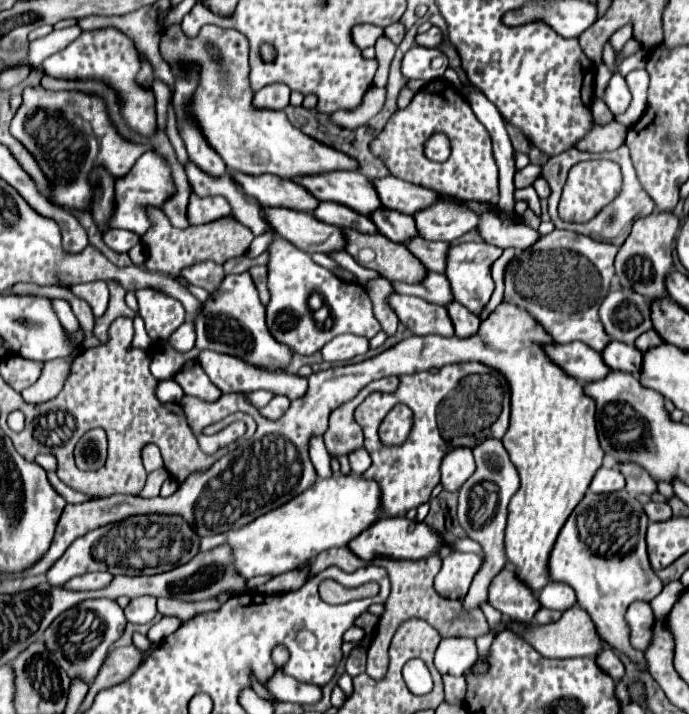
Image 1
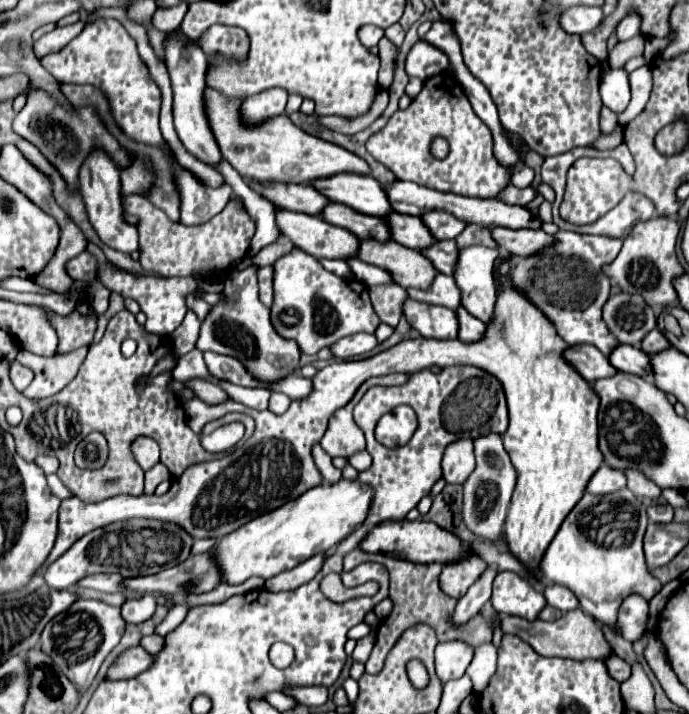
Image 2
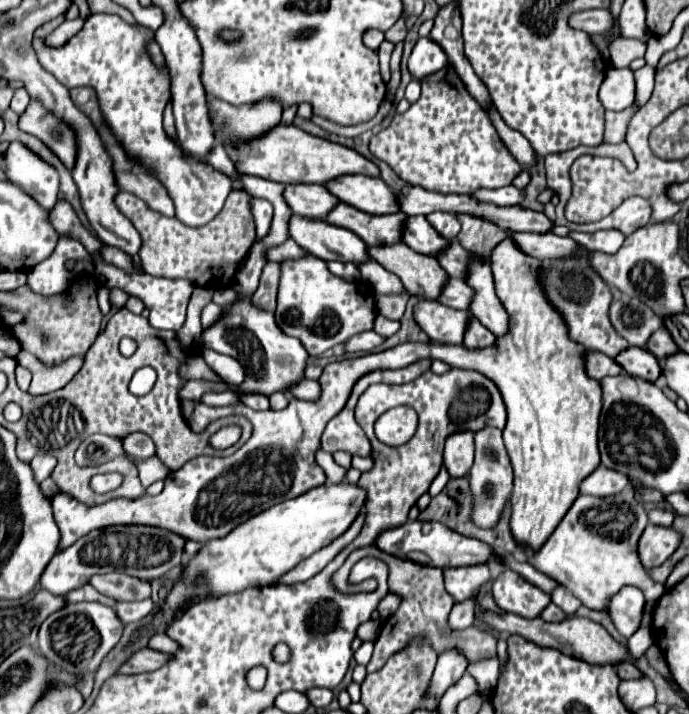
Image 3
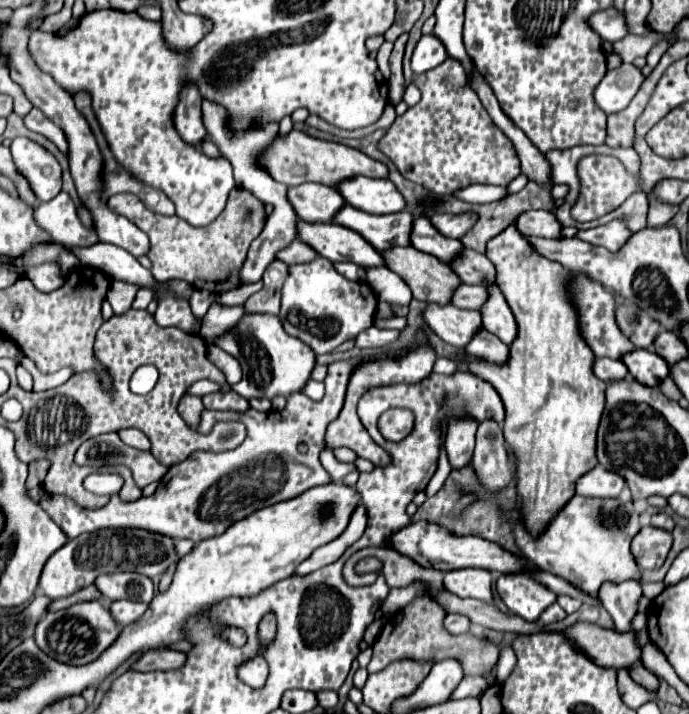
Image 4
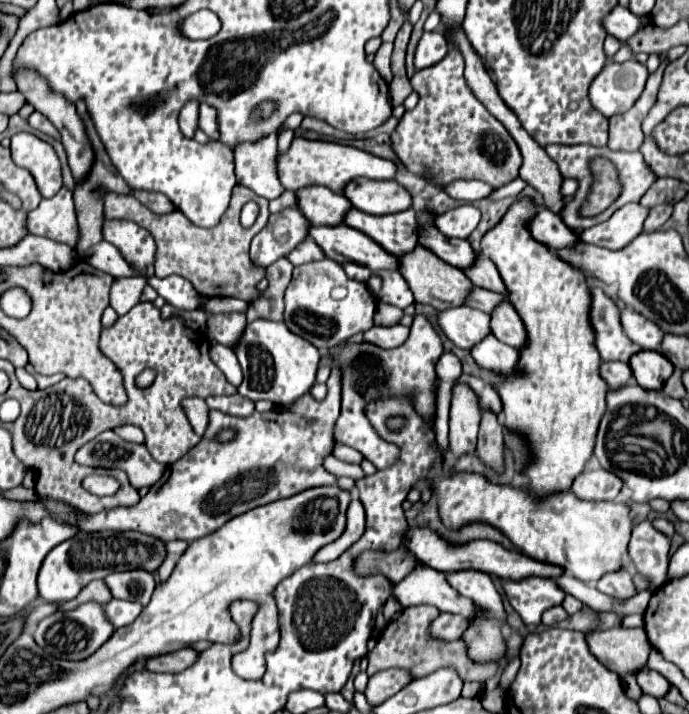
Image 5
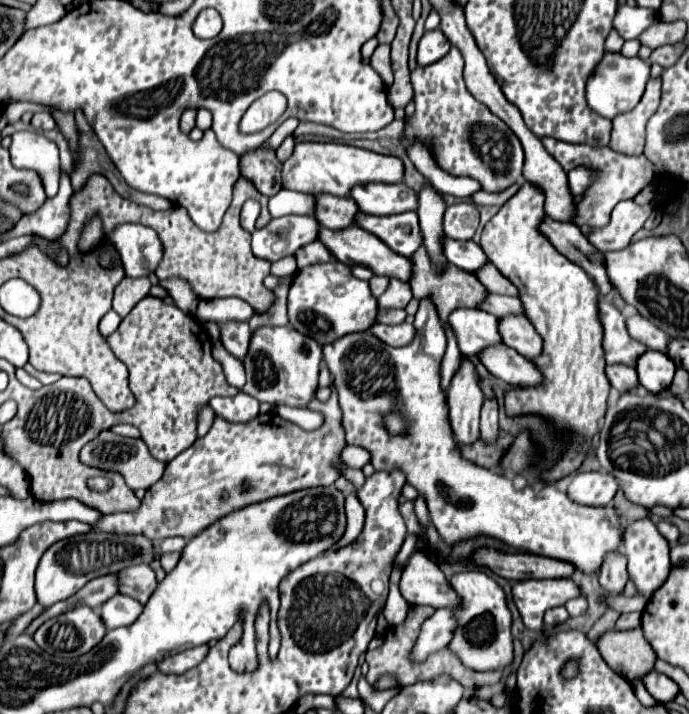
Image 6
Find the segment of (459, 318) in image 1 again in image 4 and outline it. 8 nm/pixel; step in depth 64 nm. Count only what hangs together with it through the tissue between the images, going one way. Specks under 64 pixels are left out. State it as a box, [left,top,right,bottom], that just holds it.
[466,330,508,364]

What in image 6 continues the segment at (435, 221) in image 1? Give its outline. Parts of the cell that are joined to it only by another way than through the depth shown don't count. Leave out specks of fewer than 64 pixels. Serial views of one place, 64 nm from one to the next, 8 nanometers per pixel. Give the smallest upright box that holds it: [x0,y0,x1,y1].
[444,202,480,240]

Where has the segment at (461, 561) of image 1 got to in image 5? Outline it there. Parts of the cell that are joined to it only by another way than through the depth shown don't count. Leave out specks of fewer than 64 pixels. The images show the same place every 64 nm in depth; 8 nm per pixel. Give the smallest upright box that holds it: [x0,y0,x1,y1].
[446,570,508,664]

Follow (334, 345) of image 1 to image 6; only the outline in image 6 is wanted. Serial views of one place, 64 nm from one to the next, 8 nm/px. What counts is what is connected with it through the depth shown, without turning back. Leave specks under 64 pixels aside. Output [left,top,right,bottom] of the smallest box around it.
[372,322,416,346]

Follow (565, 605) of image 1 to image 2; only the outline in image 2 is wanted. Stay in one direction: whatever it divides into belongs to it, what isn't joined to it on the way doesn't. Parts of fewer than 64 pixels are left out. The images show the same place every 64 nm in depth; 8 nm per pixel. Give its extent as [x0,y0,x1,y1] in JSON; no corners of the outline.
[544,584,578,612]

